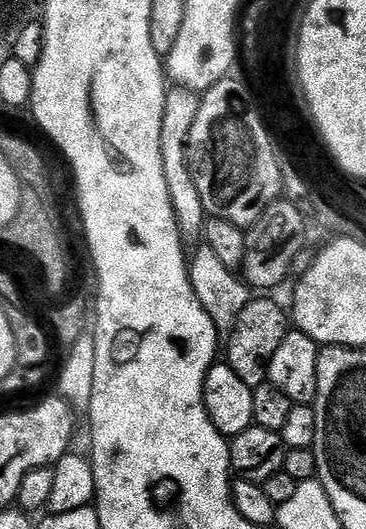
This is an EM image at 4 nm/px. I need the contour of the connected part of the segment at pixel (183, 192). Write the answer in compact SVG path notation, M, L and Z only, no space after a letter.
M173 86L166 91L163 106L163 130L161 131L163 178L167 178L167 194L171 194L171 206L177 219L177 227L185 234L200 233L207 219L205 208L199 198L197 178L193 175L191 161L187 155L191 126L195 126L195 114L199 114L200 105L198 93L191 90Z

